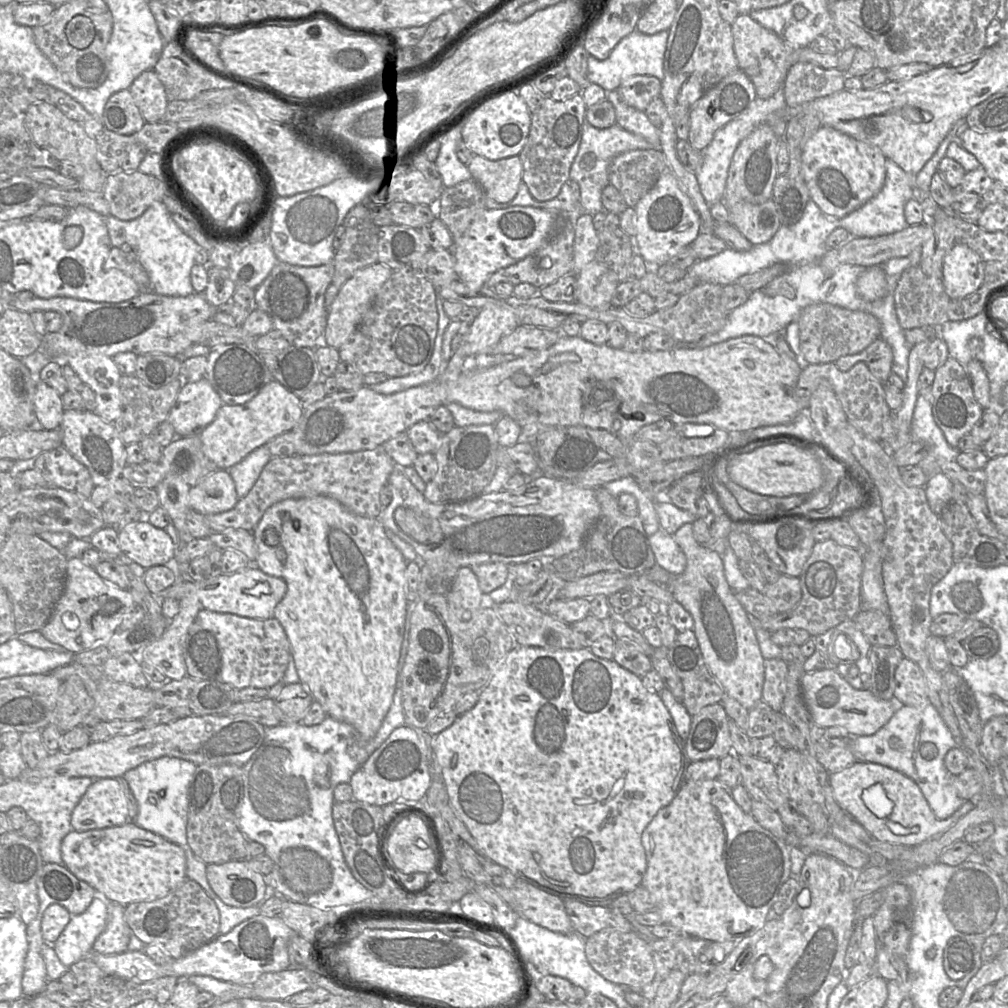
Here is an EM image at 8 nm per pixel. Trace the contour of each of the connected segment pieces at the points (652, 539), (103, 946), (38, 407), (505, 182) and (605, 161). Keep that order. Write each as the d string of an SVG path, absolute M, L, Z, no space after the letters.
M659 529L648 538L657 565L674 575L682 574L685 571L686 555L674 541L672 535Z
M110 902L108 905L107 926L95 940L93 951L104 954L120 954L128 950L131 929L125 921L125 906Z
M38 380L33 404L37 422L42 428L46 430L60 429L65 409L57 391L45 382Z
M475 154L467 167L486 196L499 203L514 199L522 183L523 165L519 155L490 160Z
M585 118L579 151L570 169L570 178L577 182L580 188L580 203L584 213L594 216L605 211L602 191L609 184L609 166L615 156L630 150L651 148L654 146L644 137L624 129L617 123L607 128L596 128Z

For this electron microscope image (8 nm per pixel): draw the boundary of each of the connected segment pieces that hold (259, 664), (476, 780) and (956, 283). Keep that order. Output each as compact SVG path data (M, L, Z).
M203 608L189 628L184 657L187 676L195 680L214 680L236 689L268 689L282 681L291 659L291 645L275 617L254 619Z
M517 645L481 691L476 705L432 737L432 752L441 768L452 808L474 837L483 856L562 898L609 905L616 897L628 894L642 883L646 871L642 834L658 812L674 798L684 781L684 771L691 762L686 755L684 740L679 736L659 693L645 688L640 677L614 660L594 655L590 647L551 650Z
M956 243L943 260L942 282L946 293L961 299L976 292L984 281L985 262L969 246Z

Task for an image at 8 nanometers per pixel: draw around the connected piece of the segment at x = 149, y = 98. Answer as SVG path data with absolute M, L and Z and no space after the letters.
M154 70L141 73L129 91L146 123L162 121L168 100L165 88Z

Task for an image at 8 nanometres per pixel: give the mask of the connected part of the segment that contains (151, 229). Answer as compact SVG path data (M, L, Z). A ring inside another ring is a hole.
M154 201L142 215L132 220L123 221L108 215L105 217L105 224L113 247L120 247L127 243L135 251L137 261L148 274L151 291L168 296L188 296L195 292L191 284L190 273L195 264L197 243L175 223L162 201Z

